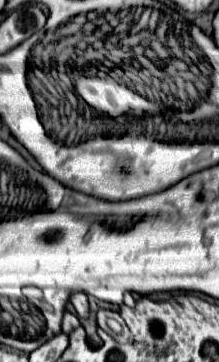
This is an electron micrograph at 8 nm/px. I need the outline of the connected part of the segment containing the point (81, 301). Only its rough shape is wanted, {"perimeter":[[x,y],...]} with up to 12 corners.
{"perimeter":[[84,292],[72,294],[76,314],[88,318],[89,302]]}

